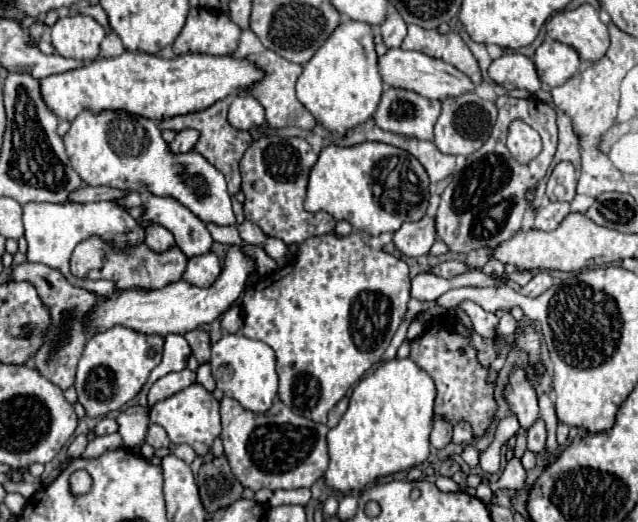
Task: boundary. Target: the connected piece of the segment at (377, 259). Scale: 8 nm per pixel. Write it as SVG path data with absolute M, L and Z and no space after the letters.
M356 231L348 237L328 233L306 239L294 261L246 289L242 299L242 335L264 341L274 349L278 357L276 371L280 375L280 401L294 413L316 423L326 423L328 411L384 355L400 321L404 319L408 299L410 275L404 261L384 253L382 249L368 247Z

